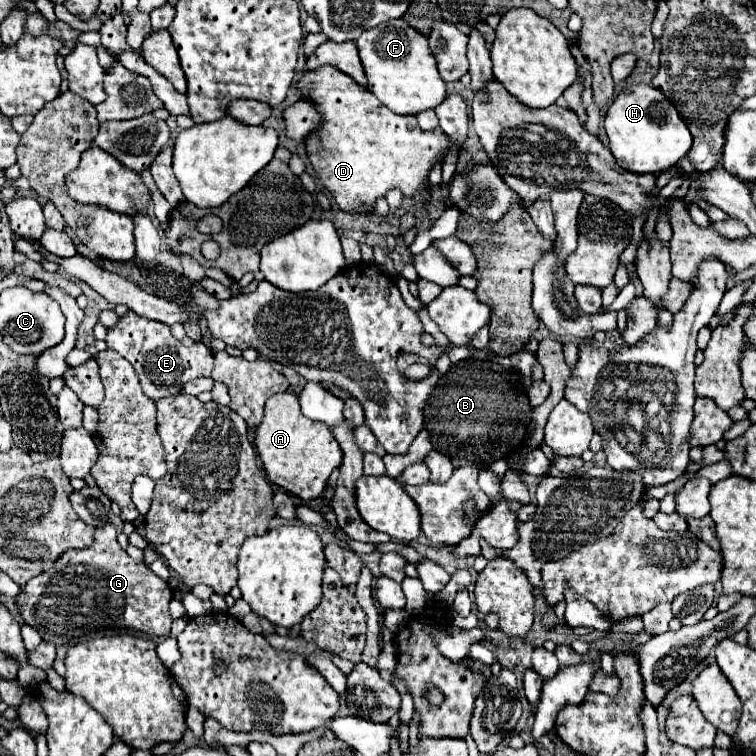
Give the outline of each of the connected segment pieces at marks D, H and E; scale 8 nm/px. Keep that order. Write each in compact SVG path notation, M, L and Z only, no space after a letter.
M333 67L307 71L299 87L323 117L321 129L305 141L309 161L337 205L353 217L369 217L377 199L385 197L389 189L399 189L403 197L421 193L431 169L443 163L445 153L453 147L441 129L421 131L413 115L397 115L385 105L375 105L369 89Z
M627 85L605 115L609 149L625 171L661 173L677 165L691 149L691 133L673 103L651 85Z
M133 311L121 317L119 323L107 331L105 343L133 365L145 395L153 401L177 395L183 391L185 383L197 377L209 377L213 371L213 351L205 343L193 343L191 347L185 347L171 335L165 323L139 317Z

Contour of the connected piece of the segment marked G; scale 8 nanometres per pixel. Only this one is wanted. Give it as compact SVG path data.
M111 523L95 529L93 545L87 549L65 551L51 569L27 581L17 597L17 607L27 625L35 627L45 641L57 647L73 647L85 639L115 635L119 629L135 629L147 635L169 635L171 615L169 601L173 599L171 587L159 579L145 563L135 563L117 543L117 533Z

